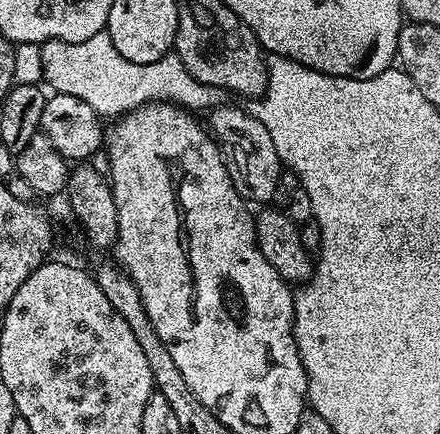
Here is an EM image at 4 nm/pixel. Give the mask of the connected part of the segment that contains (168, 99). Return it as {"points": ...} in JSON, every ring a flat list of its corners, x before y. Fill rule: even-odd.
{"points":[[107,30,77,43,50,39,41,46,41,57,43,82,49,83,53,92,86,101,86,105,102,117,123,117,150,103,175,103,193,113,207,112,214,105,214,87,204,91,177,55,169,53,149,63,126,61,126,57,114,49]]}

